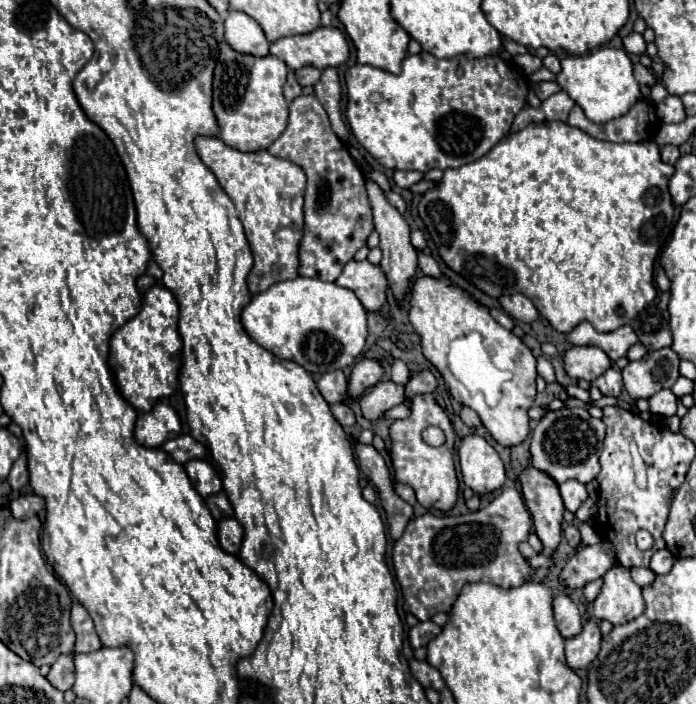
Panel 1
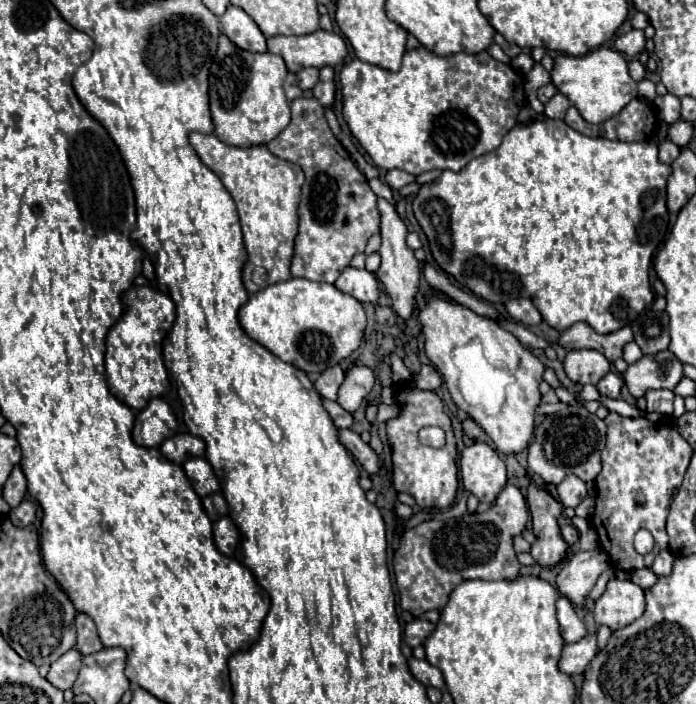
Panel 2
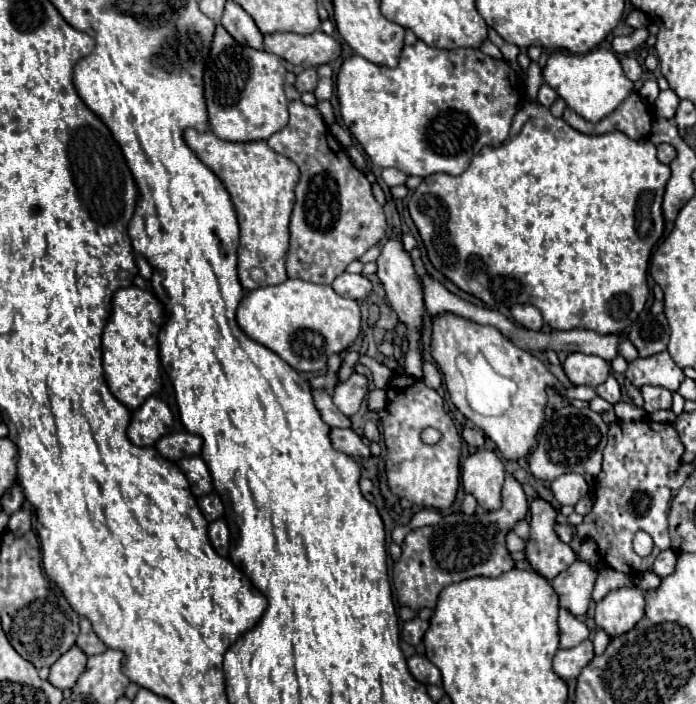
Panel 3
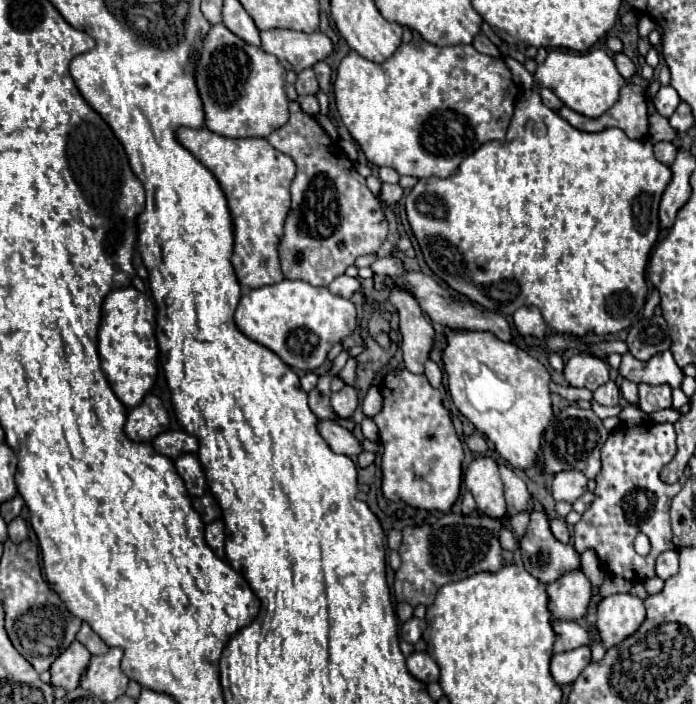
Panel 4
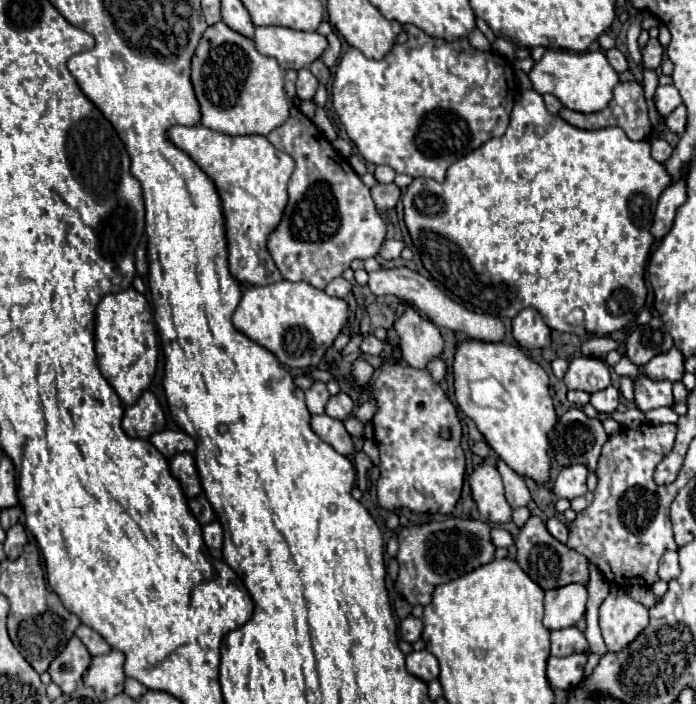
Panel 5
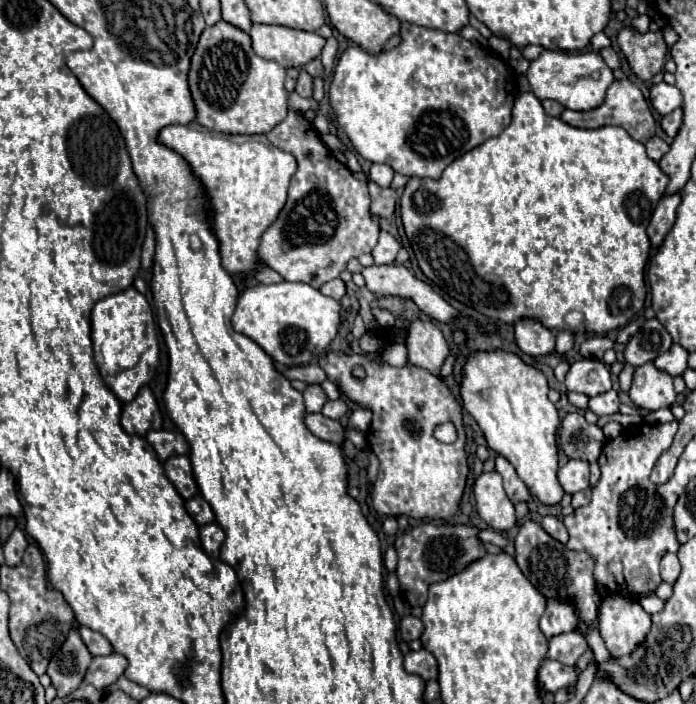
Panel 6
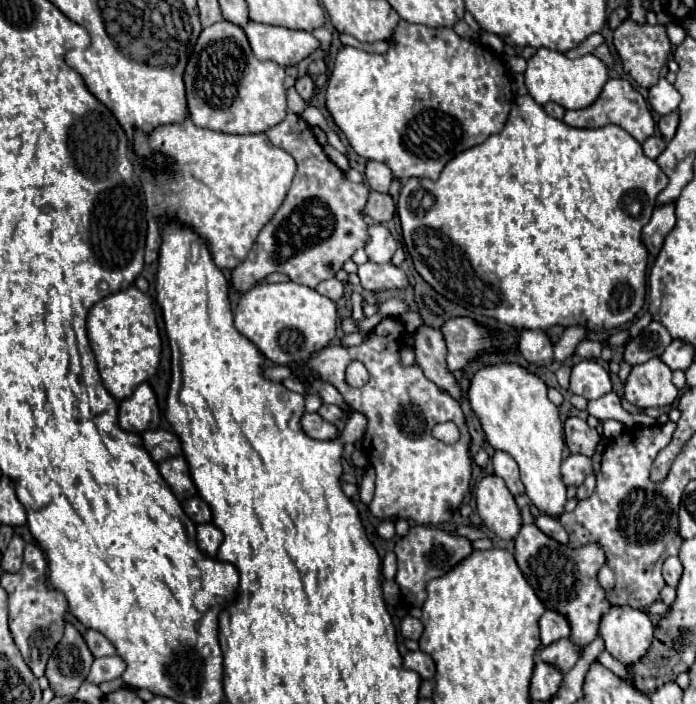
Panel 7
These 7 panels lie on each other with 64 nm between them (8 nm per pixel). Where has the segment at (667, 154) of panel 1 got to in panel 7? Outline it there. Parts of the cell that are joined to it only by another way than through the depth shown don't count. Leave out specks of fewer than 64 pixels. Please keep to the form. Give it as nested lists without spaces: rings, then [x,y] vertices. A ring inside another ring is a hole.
[[[650,136],[650,138],[642,144],[642,148],[644,148],[644,154],[654,160],[654,158],[666,148],[666,142],[664,142],[660,136]]]

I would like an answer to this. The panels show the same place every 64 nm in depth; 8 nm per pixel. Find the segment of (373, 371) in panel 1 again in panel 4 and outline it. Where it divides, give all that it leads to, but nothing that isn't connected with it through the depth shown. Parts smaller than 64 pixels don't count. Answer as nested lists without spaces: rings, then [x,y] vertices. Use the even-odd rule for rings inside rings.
[[[344,386],[340,392],[334,392],[330,398],[332,410],[338,418],[350,418],[358,406],[358,396],[352,386]]]

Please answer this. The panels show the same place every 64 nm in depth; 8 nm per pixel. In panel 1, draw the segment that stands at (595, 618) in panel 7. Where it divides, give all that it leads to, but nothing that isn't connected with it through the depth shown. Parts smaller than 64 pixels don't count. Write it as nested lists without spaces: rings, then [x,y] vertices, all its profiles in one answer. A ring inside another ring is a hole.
[[[526,468],[520,476],[522,494],[526,500],[526,508],[534,520],[534,532],[542,540],[542,554],[552,556],[562,540],[562,514],[564,504],[558,492],[558,484],[544,476],[544,472],[536,472],[536,468]]]

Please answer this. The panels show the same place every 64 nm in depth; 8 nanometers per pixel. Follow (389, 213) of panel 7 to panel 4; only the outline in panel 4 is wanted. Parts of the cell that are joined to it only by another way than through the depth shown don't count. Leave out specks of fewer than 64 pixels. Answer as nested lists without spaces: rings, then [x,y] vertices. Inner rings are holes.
[[[382,184],[378,200],[382,204],[396,204],[402,198],[402,194],[404,194],[404,190],[398,184]]]

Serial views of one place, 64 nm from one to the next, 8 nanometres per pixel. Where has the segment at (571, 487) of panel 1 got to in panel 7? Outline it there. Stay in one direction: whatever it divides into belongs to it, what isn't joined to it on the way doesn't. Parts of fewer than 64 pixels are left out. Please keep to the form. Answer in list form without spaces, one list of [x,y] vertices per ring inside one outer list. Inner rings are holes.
[[[570,454],[562,462],[562,478],[566,486],[572,486],[572,484],[580,486],[590,472],[592,472],[592,464],[590,464],[590,458],[584,454]]]

